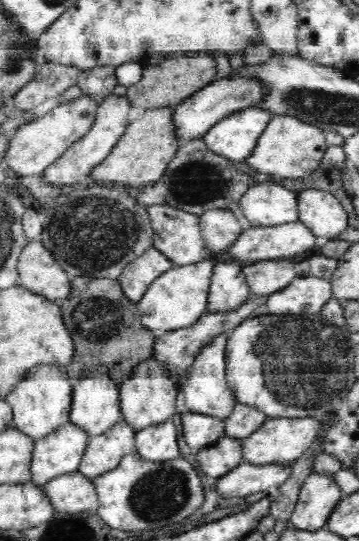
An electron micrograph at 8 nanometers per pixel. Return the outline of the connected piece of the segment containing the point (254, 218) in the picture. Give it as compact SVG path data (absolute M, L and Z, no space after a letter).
M260 183L247 188L239 207L252 227L274 226L299 220L296 192L276 183Z

